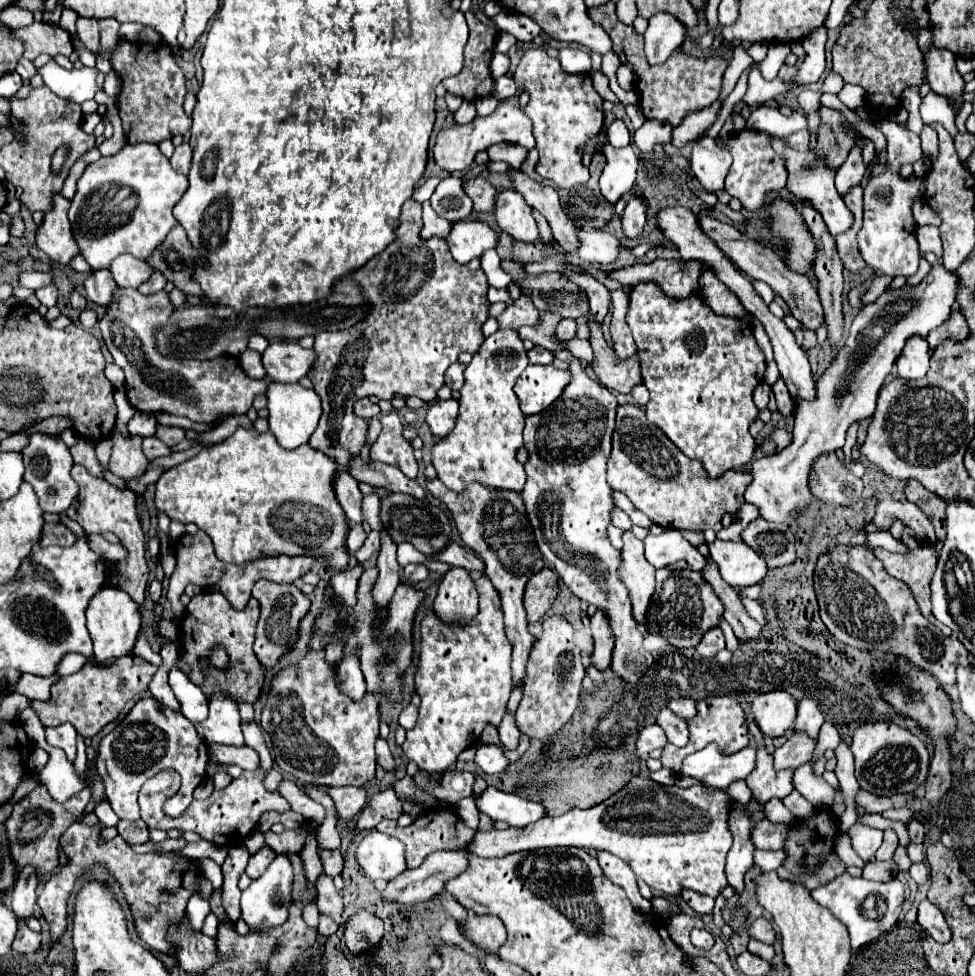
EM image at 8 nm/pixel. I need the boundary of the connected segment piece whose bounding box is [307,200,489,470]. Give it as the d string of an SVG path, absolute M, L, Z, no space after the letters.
M407 200L401 208L395 242L391 242L381 254L377 254L365 266L351 274L371 310L381 312L381 316L361 320L359 324L345 330L341 334L345 336L345 344L323 342L323 336L315 338L315 364L307 376L313 382L313 390L323 402L323 414L317 430L309 440L309 446L323 452L325 456L331 456L331 460L335 460L341 470L347 470L349 464L359 456L367 432L367 420L353 416L355 400L365 396L417 396L429 404L437 398L437 390L443 386L445 370L453 362L457 362L459 354L475 354L483 344L481 326L487 320L489 284L481 268L481 260L475 258L467 264L455 262L443 238L421 238L421 226L421 204L415 200Z

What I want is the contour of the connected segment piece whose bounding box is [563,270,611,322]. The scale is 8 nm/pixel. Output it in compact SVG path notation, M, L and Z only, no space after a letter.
M567 270L563 276L567 276L571 282L575 282L579 288L583 288L583 292L587 292L591 314L595 316L597 322L603 322L603 318L609 312L609 302L611 302L611 296L609 296L609 290L605 288L605 284L597 282L591 274L585 274L585 272Z

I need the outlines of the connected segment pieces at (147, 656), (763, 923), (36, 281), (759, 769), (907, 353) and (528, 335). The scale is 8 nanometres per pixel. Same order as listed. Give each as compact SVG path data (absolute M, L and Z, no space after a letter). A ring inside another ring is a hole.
M139 634L139 638L137 638L137 644L133 648L133 654L137 654L139 658L143 658L143 660L155 664L155 666L161 666L163 664L163 658L151 650L151 646L147 644L147 640L145 640L143 634Z
M757 918L755 922L751 922L747 926L747 932L751 938L763 942L763 944L773 944L775 942L775 932L771 928L771 924L765 918Z
M31 272L31 274L21 274L19 276L19 286L31 288L31 290L43 288L47 284L51 284L51 274L47 274L47 272Z
M753 736L757 742L757 766L751 772L751 776L747 776L747 786L751 788L751 798L763 806L765 802L769 802L771 798L779 798L783 800L791 790L791 778L793 778L793 770L775 770L773 768L773 756L767 754L765 744L763 744L763 736Z
M911 336L901 356L897 358L897 374L905 380L919 380L927 374L931 360L931 348L925 338Z
M543 312L541 314L543 324L535 326L535 328L519 328L519 338L521 340L531 340L533 344L547 348L547 350L557 350L557 336L555 336L555 326L559 324L559 314L551 314L551 312Z

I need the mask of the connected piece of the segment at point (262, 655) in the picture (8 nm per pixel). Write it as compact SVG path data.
M259 580L253 588L253 598L261 604L261 618L255 636L255 654L263 666L273 666L279 654L285 654L295 644L299 620L307 614L311 602L293 584L275 584L271 580Z

